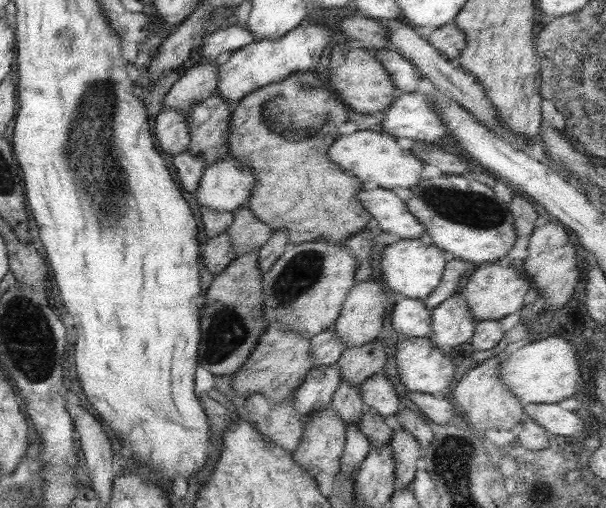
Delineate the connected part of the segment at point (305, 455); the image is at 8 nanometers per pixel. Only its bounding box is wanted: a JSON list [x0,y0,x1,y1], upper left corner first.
[290,405,345,479]

